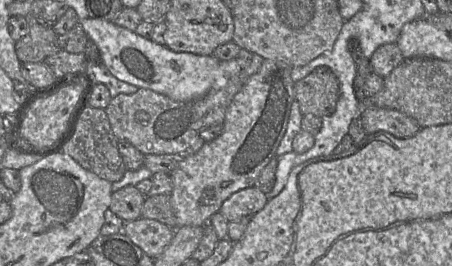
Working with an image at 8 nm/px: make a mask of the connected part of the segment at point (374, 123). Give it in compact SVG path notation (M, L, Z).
M360 103L359 118L368 135L384 131L396 138L410 138L421 129L414 118L390 108L361 108Z

